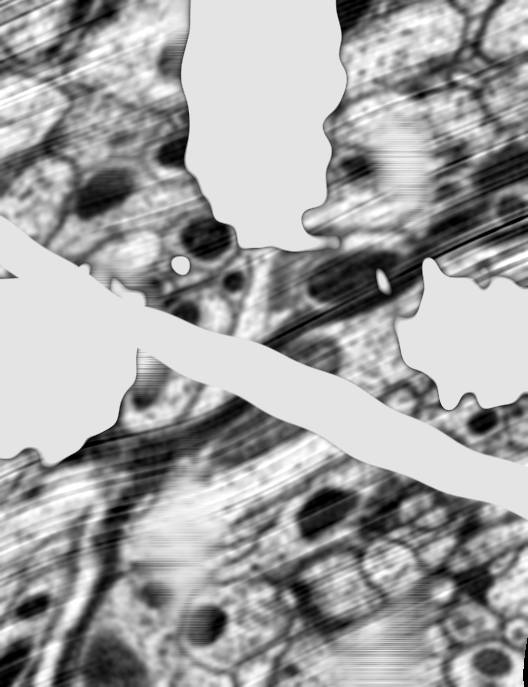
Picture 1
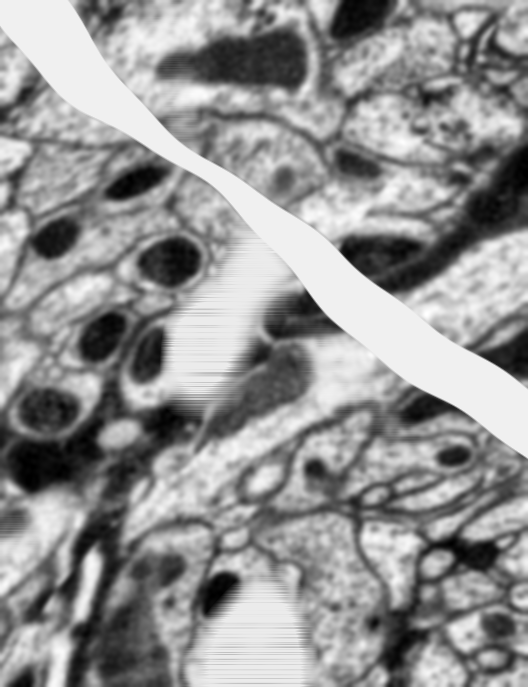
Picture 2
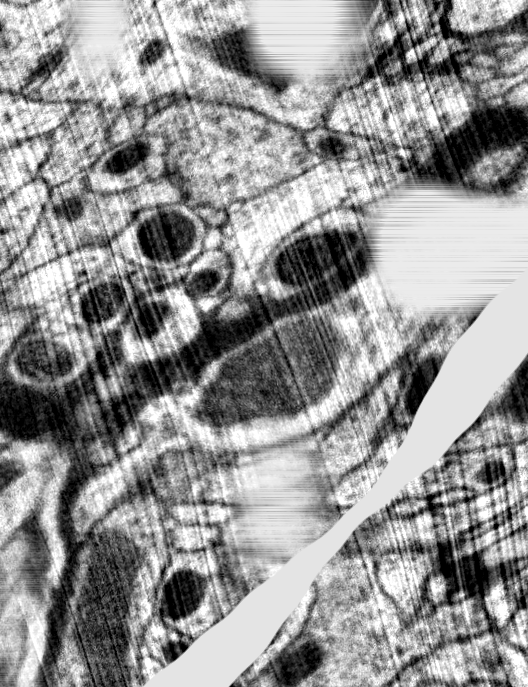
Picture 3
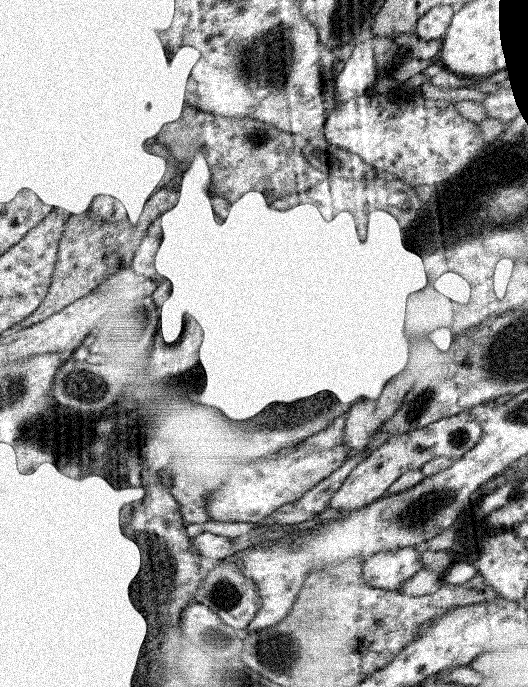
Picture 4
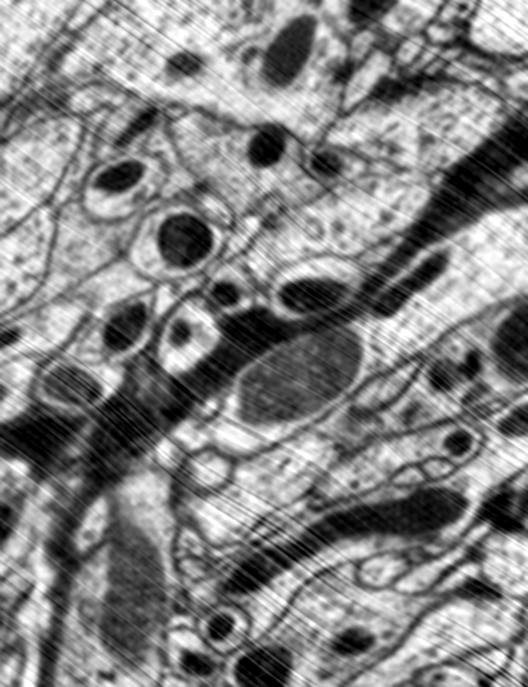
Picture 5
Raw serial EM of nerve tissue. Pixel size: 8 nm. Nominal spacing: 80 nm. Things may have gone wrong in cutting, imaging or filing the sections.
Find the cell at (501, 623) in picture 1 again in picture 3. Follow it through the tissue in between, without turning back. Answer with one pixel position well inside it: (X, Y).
(358, 637)

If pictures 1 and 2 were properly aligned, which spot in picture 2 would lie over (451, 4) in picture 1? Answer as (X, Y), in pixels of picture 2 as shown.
(450, 20)

